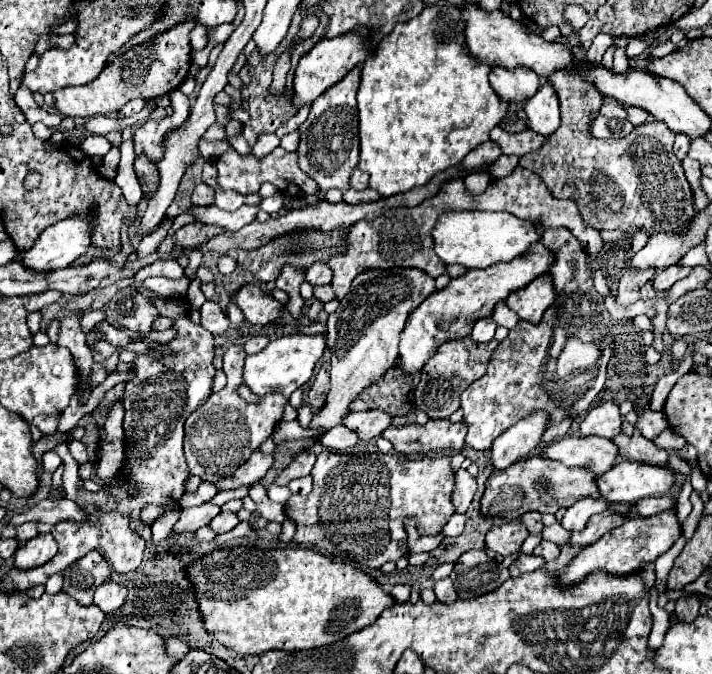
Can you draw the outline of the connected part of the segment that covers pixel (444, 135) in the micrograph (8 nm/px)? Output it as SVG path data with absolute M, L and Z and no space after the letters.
M427 6L417 18L397 24L375 50L375 56L363 64L357 92L361 138L357 168L369 172L369 186L373 190L381 196L393 196L427 184L437 172L459 164L469 150L487 142L489 130L501 122L509 104L497 100L497 92L493 92L487 80L491 66L469 54L457 6Z

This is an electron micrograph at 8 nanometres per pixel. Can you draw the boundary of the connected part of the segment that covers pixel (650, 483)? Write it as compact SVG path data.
M619 460L609 472L597 478L597 486L607 502L637 502L649 496L665 496L675 484L675 472L669 466Z

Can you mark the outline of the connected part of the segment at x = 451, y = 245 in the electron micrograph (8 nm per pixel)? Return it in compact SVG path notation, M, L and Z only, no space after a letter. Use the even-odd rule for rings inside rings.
M449 210L439 216L433 228L435 254L445 264L461 264L465 268L487 268L497 262L509 262L515 256L521 256L537 240L539 240L539 234L535 232L533 222L525 222L507 212Z

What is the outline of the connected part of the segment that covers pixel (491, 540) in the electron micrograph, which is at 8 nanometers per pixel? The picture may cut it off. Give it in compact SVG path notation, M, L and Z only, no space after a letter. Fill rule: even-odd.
M509 522L509 524L493 526L485 536L485 548L489 552L509 556L521 548L521 544L527 536L529 536L529 532L521 522Z

